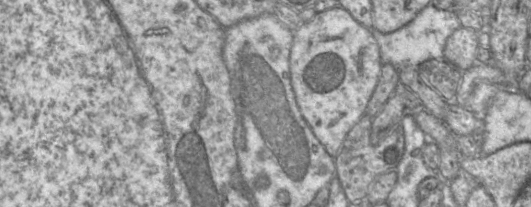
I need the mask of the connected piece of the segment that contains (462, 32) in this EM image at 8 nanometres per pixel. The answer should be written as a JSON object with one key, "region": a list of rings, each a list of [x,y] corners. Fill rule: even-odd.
{"region":[[[461,26],[447,38],[444,60],[465,71],[473,66],[478,46],[477,31]]]}

